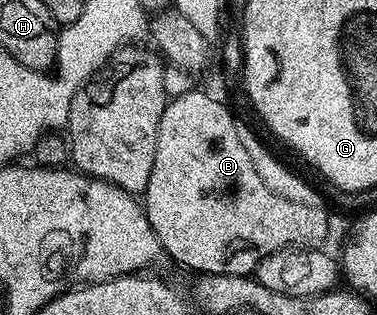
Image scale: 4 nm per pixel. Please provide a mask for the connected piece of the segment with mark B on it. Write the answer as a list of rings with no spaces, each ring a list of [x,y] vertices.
[[[182,92],[178,97],[167,103],[164,114],[160,118],[160,130],[156,138],[156,162],[152,162],[152,174],[148,178],[148,186],[144,193],[144,207],[146,217],[156,234],[156,238],[162,244],[162,251],[168,257],[171,256],[178,264],[191,268],[197,274],[208,276],[249,276],[257,269],[258,264],[266,257],[278,252],[281,248],[291,246],[322,246],[326,235],[330,232],[330,212],[322,201],[322,196],[310,184],[305,184],[294,172],[289,172],[272,153],[266,152],[266,148],[250,133],[246,124],[241,124],[220,101],[206,92]]]

